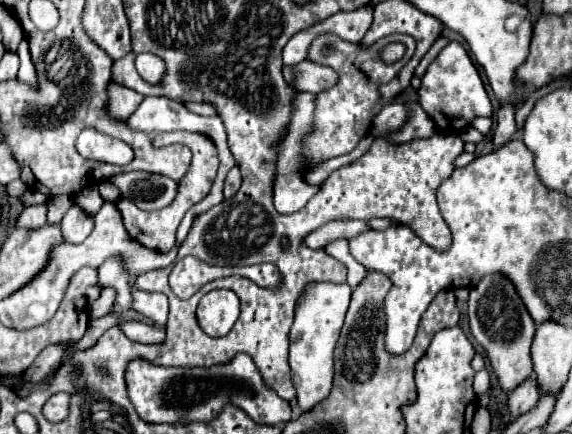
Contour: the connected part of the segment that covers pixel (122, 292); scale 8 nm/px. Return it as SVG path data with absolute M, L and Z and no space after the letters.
M119 258L103 262L103 266L99 268L99 284L103 288L115 288L117 290L115 302L119 304L119 308L131 308L129 282L127 282L127 276L123 274L119 262L121 262Z

